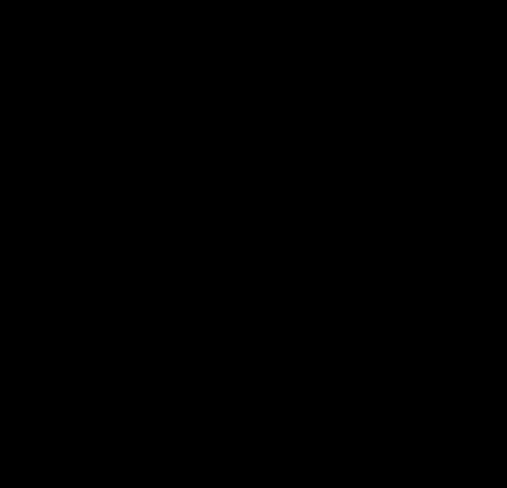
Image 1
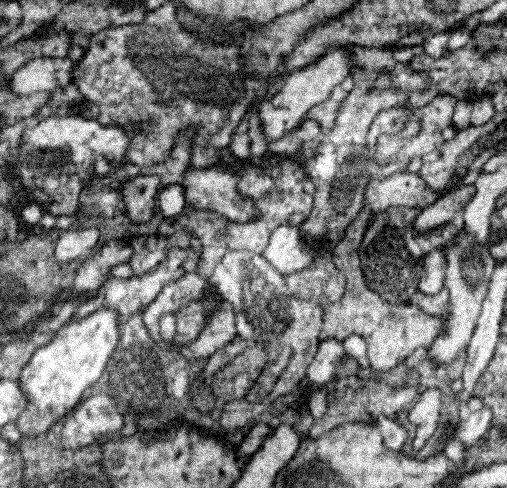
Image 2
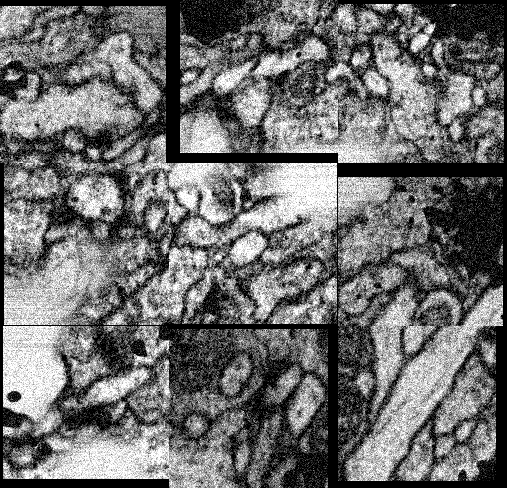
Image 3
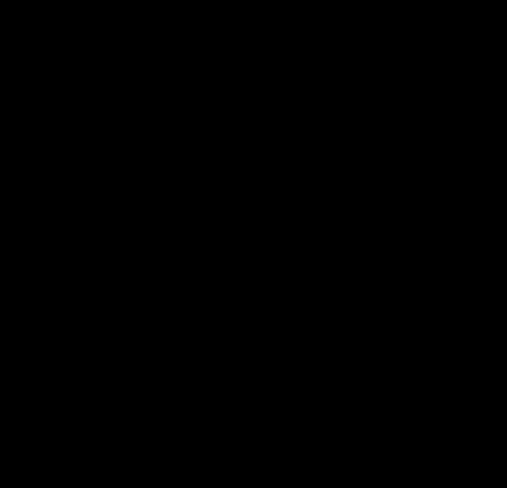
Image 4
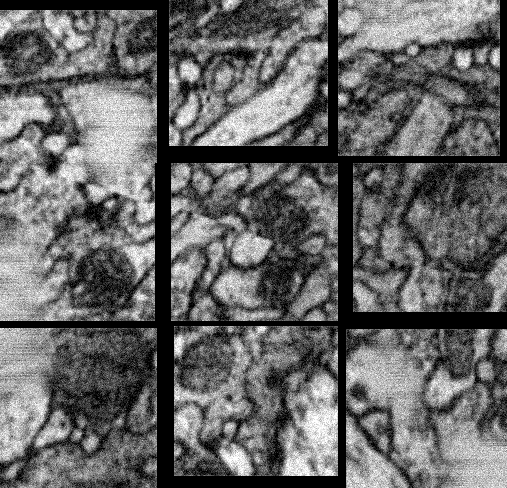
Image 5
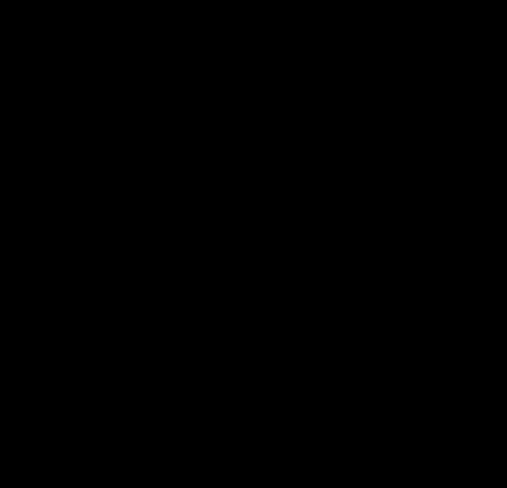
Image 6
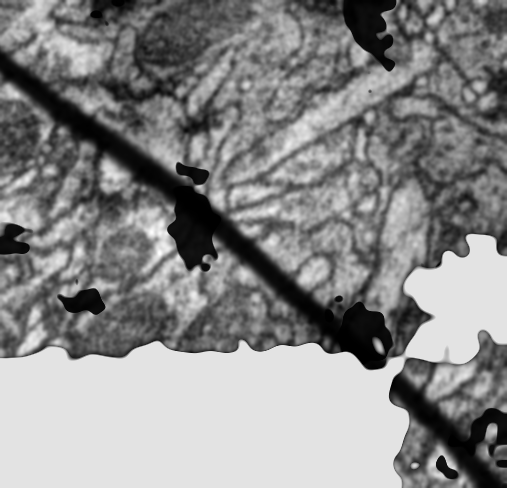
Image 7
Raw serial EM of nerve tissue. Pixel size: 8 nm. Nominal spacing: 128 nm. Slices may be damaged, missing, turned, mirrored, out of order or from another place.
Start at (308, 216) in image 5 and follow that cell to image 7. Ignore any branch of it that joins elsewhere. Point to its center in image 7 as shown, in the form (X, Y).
(282, 252)

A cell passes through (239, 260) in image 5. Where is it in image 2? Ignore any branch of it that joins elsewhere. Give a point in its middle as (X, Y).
(287, 252)

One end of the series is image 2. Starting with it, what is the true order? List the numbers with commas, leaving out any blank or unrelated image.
2, 3, 7, 5

